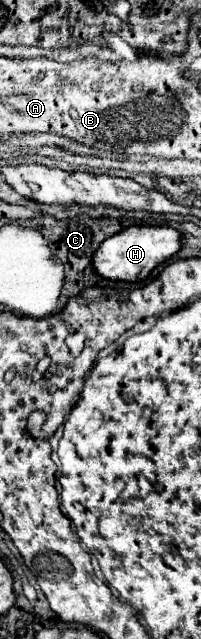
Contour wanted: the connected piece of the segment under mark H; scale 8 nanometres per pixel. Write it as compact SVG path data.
M130 226L106 238L92 256L92 268L98 276L114 282L144 280L158 264L182 248L180 234L170 226Z

